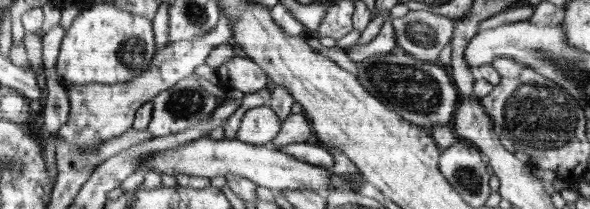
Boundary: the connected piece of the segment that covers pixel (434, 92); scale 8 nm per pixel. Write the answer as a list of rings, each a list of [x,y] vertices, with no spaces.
[[[398,46],[381,56],[365,58],[356,66],[361,85],[408,122],[424,127],[429,132],[436,126],[452,123],[459,94],[441,64],[418,60]]]

